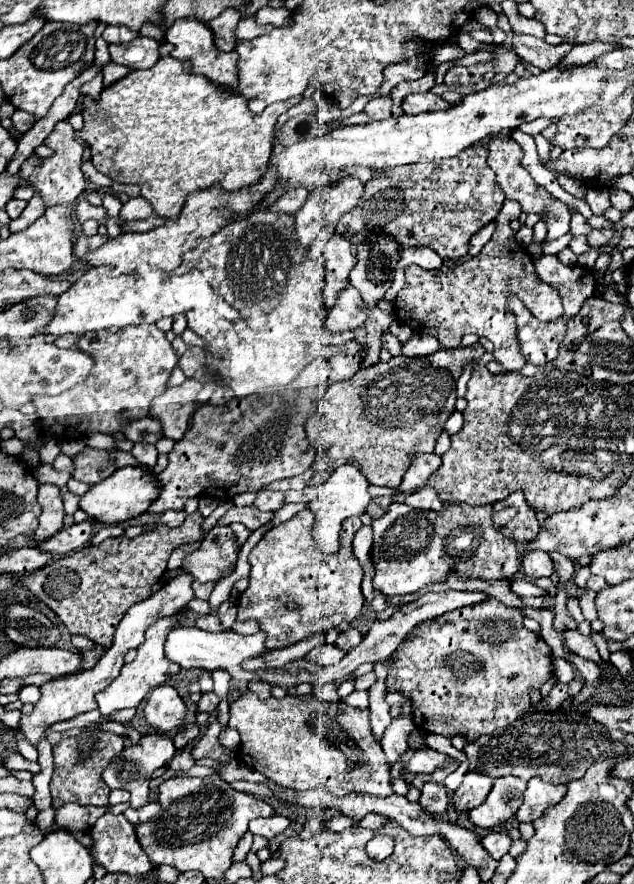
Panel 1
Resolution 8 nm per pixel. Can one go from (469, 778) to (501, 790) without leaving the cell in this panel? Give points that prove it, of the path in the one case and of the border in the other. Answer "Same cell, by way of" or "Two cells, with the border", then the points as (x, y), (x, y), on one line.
Two cells, with the border (466, 815), (467, 812), (470, 812), (474, 807), (481, 805), (485, 801), (488, 793), (492, 790), (493, 780)

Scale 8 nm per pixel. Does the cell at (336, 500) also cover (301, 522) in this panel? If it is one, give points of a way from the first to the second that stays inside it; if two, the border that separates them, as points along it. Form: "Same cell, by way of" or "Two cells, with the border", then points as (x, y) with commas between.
Two cells, with the border (308, 506), (312, 510), (312, 513), (315, 517), (314, 526), (312, 527), (312, 537), (316, 542), (317, 548), (323, 554), (326, 554)

